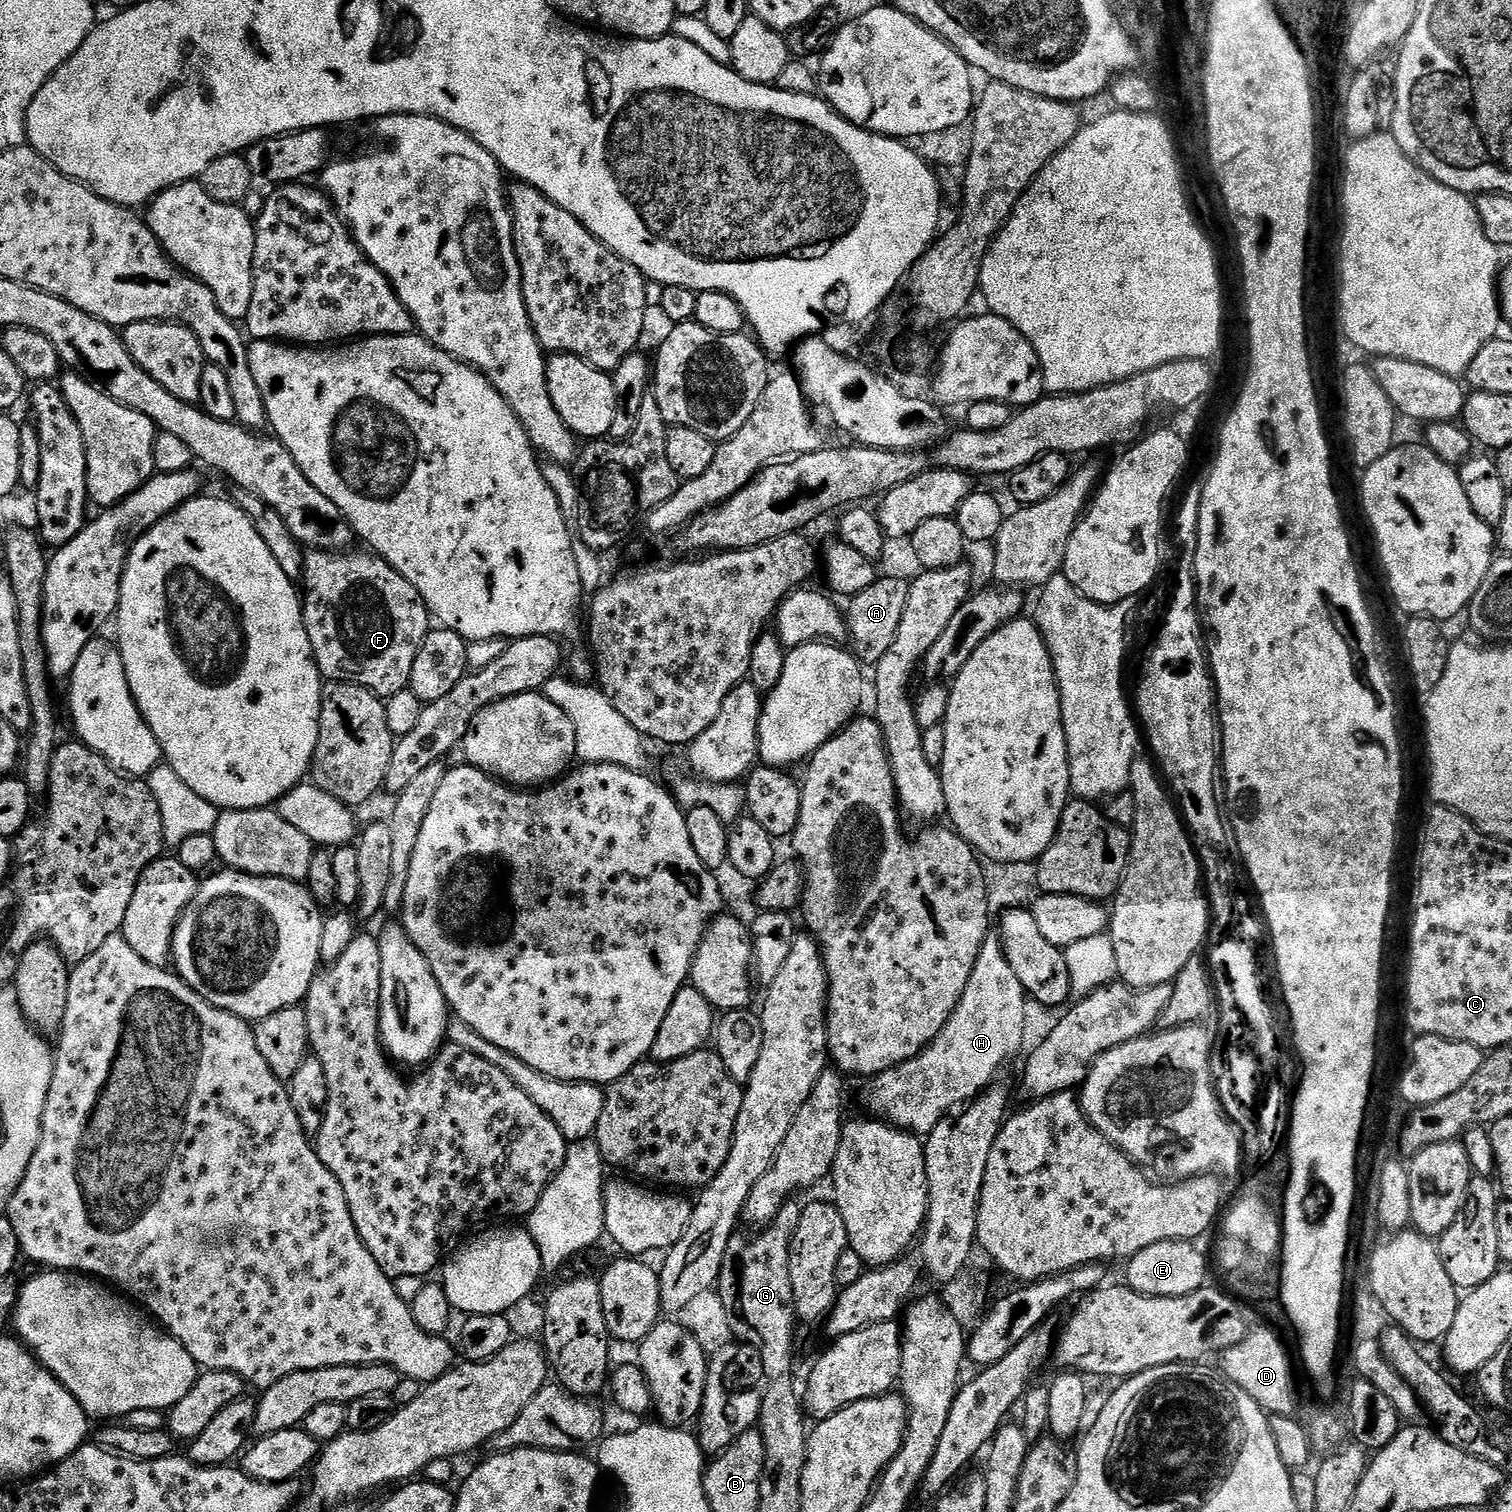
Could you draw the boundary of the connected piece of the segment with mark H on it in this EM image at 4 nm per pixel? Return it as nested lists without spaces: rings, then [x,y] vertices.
[[[989,935],[978,956],[978,962],[970,976],[970,982],[954,1010],[954,1014],[946,1022],[946,1026],[934,1038],[929,1048],[905,1064],[891,1068],[875,1077],[872,1089],[868,1092],[868,1108],[873,1117],[904,1129],[913,1134],[927,1134],[938,1126],[941,1120],[949,1115],[955,1104],[967,1105],[985,1090],[992,1087],[996,1076],[1024,1048],[1023,1030],[1025,1029],[1025,1009],[1030,999],[1024,991],[1022,982],[1014,970],[1010,970],[1008,953],[1004,951],[1001,937]]]

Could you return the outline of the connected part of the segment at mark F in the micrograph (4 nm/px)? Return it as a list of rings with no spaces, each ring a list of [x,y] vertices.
[[[312,550],[305,555],[302,577],[304,625],[321,677],[332,682],[361,684],[377,696],[387,698],[411,685],[414,658],[418,658],[418,650],[430,630],[430,613],[418,590],[414,590],[394,566],[371,551],[363,551],[341,554]]]

